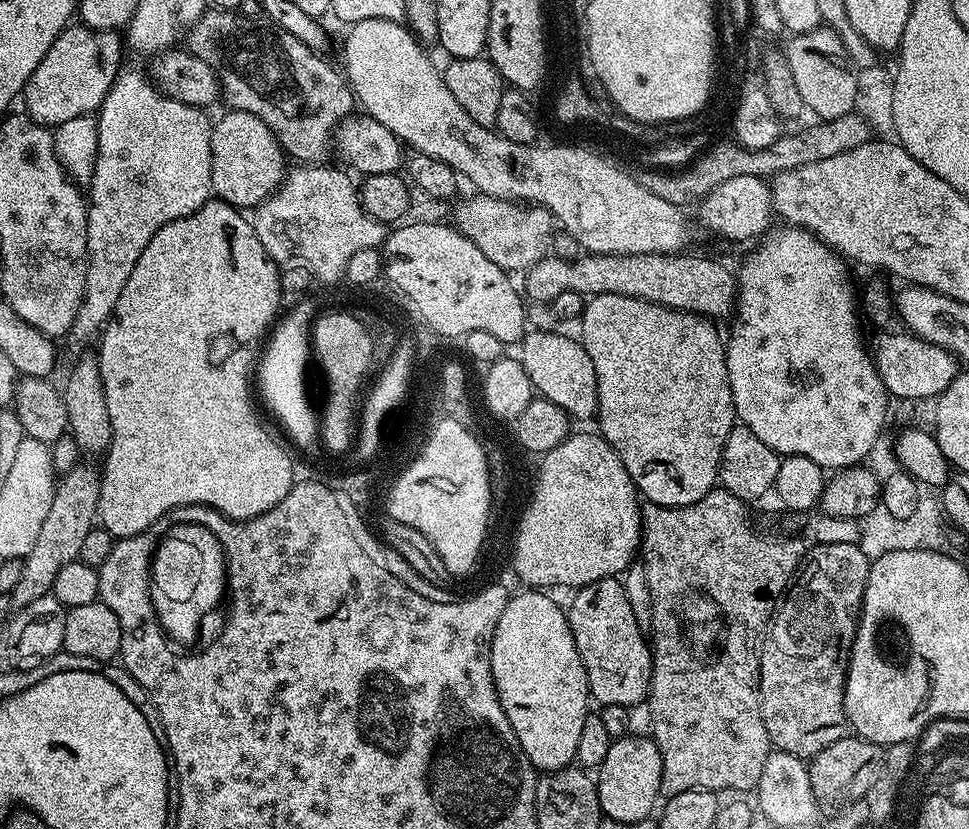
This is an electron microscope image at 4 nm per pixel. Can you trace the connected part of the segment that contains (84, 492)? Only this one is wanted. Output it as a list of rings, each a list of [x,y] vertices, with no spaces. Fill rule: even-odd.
[[[74,467],[59,479],[56,493],[52,496],[50,510],[46,513],[46,519],[38,530],[38,539],[34,541],[30,554],[24,557],[24,569],[10,594],[13,609],[25,608],[37,598],[49,595],[54,586],[54,578],[58,578],[58,570],[80,559],[82,542],[97,523],[98,513],[102,508],[100,503],[101,473],[97,469],[95,472],[92,468],[84,467]]]

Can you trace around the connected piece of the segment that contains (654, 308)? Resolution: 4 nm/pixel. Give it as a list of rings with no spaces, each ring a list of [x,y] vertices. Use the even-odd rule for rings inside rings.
[[[602,294],[591,297],[585,303],[584,310],[578,321],[578,339],[584,345],[586,354],[590,354],[590,362],[594,362],[594,374],[598,382],[598,421],[600,420],[599,435],[622,458],[630,478],[636,484],[636,491],[647,503],[657,504],[663,508],[677,508],[678,506],[690,506],[701,500],[707,492],[717,487],[720,475],[720,459],[722,450],[726,446],[726,438],[730,434],[732,425],[737,423],[736,403],[734,394],[730,390],[730,378],[726,370],[725,341],[720,340],[720,332],[711,319],[697,316],[695,312],[682,312],[675,308],[667,308],[661,304],[652,304],[648,300],[639,300],[633,296],[622,294]]]

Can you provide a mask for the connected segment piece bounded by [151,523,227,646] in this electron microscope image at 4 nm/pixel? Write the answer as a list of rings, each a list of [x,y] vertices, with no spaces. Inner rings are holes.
[[[178,523],[168,531],[169,537],[189,544],[196,548],[202,559],[200,574],[198,574],[198,585],[187,601],[171,601],[155,591],[152,597],[151,607],[160,620],[160,625],[164,628],[164,633],[171,641],[182,643],[179,645],[188,646],[194,641],[200,630],[204,616],[210,613],[223,599],[227,593],[227,560],[225,558],[224,547],[218,542],[218,538],[212,530],[206,529],[198,523]]]

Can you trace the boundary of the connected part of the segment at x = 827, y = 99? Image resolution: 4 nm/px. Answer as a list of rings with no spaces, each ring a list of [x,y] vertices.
[[[821,26],[809,32],[793,35],[789,40],[792,41],[789,42],[788,48],[786,47],[786,57],[795,85],[798,86],[799,93],[802,94],[805,109],[809,113],[812,111],[816,115],[814,117],[821,121],[842,118],[844,115],[851,113],[855,106],[855,94],[858,89],[858,82],[856,81],[858,69],[852,63],[850,54],[839,34],[833,28]]]

